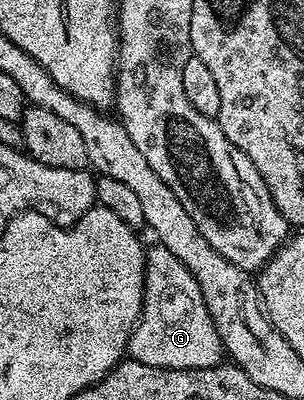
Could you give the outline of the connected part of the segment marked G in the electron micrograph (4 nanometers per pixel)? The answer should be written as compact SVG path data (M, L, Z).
M157 243L146 250L142 314L130 336L128 357L161 369L211 369L223 364L224 348L192 271Z

